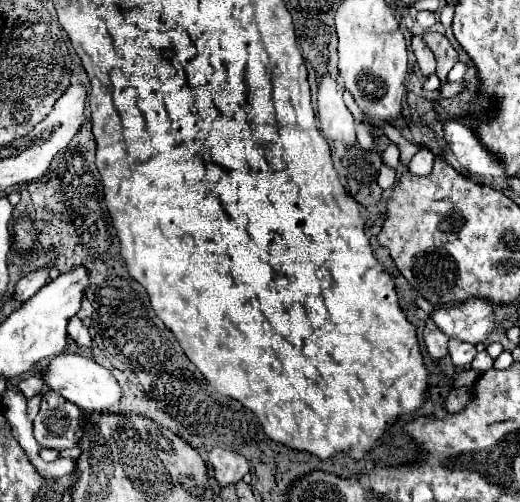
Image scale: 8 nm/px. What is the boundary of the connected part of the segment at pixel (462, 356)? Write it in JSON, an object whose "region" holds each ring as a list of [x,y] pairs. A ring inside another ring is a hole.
{"region":[[[450,340],[448,342],[448,354],[450,354],[454,366],[466,366],[476,356],[476,348],[474,348],[474,344],[468,344],[468,342]]]}

